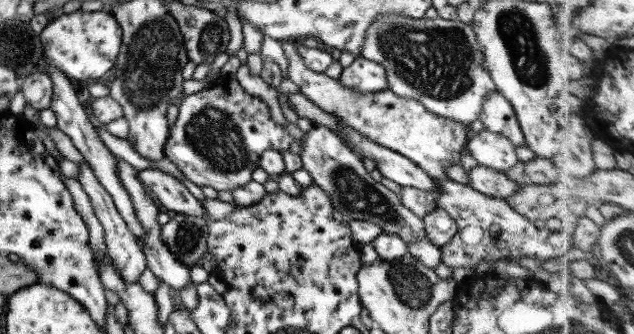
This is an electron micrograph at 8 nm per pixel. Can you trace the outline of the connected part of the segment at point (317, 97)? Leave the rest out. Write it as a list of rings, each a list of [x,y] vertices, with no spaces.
[[[297,41],[279,42],[290,62],[287,77],[300,89],[300,94],[320,109],[344,118],[348,126],[370,138],[370,141],[404,155],[434,179],[445,180],[448,178],[448,166],[461,164],[460,157],[466,152],[466,145],[471,136],[468,124],[434,115],[416,99],[400,97],[390,89],[376,93],[358,93],[354,89],[348,89],[338,79],[306,67],[298,56]]]

